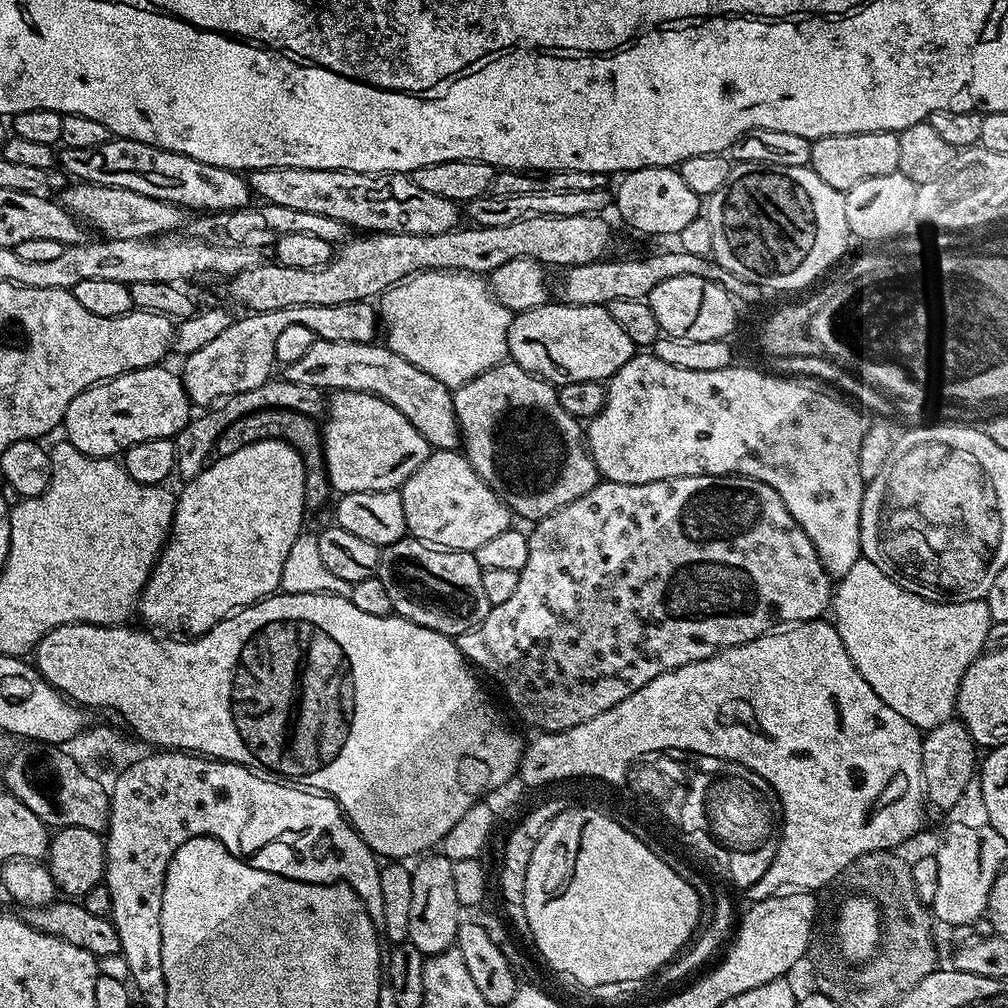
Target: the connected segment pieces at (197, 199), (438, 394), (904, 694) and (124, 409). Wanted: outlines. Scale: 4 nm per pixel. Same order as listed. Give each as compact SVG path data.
M113 138L102 142L102 146L61 147L58 164L69 177L77 181L138 190L138 194L178 204L185 210L197 208L195 211L200 214L233 212L249 207L254 200L247 179L237 169L219 168L213 164L198 162L186 154L155 148L152 144L143 144L137 140Z
M317 340L314 346L298 362L283 365L283 379L299 385L314 386L323 390L345 392L369 392L394 406L426 438L429 449L452 450L461 443L460 428L456 425L453 389L418 366L412 365L404 357L383 343L359 344L358 342L330 342Z
M863 558L856 560L854 567L845 576L839 577L834 588L830 612L831 615L836 615L834 623L838 634L842 638L842 646L846 646L846 654L850 654L850 662L854 662L858 674L862 674L862 678L866 678L866 682L870 682L870 690L874 690L874 694L878 694L878 698L882 698L882 702L886 702L886 706L890 706L890 710L902 714L902 718L906 718L906 722L910 722L914 727L921 730L933 728L942 722L953 719L956 711L956 695L960 689L962 678L969 666L985 651L988 643L988 631L992 629L994 623L988 609L987 599L967 600L966 602L927 600L902 586L898 586L898 582L891 580L887 572L883 572L881 568L874 566L874 562Z
M153 366L150 368L136 368L133 372L127 372L116 376L112 380L106 380L103 384L95 384L70 402L70 406L64 415L62 432L65 432L67 443L73 444L82 454L98 456L101 458L116 458L128 451L130 446L138 442L150 442L151 440L167 440L175 437L177 432L187 426L190 419L190 401L184 389L183 379L176 376L165 366Z

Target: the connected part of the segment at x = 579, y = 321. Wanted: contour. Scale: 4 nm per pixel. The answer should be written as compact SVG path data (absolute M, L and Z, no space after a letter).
M549 302L534 310L515 313L509 326L508 355L511 363L542 377L553 386L587 380L607 382L637 352L638 345L630 342L622 326L610 318L603 304L574 306Z

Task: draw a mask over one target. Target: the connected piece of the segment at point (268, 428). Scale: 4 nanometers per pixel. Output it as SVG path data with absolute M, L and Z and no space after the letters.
M262 409L256 413L246 414L222 430L221 436L215 442L214 452L217 457L222 457L234 454L234 450L242 450L242 446L250 446L263 440L284 440L290 446L294 446L294 450L298 450L306 470L304 506L309 513L313 514L329 503L328 496L331 497L333 491L324 461L324 438L321 425L313 417L290 409Z

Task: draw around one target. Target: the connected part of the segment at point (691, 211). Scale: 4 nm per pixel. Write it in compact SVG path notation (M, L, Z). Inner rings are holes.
M639 168L633 172L627 173L624 180L614 188L614 208L620 211L620 216L636 232L645 232L648 236L668 236L675 237L676 233L684 229L694 218L701 215L702 198L682 182L682 174L675 168Z

